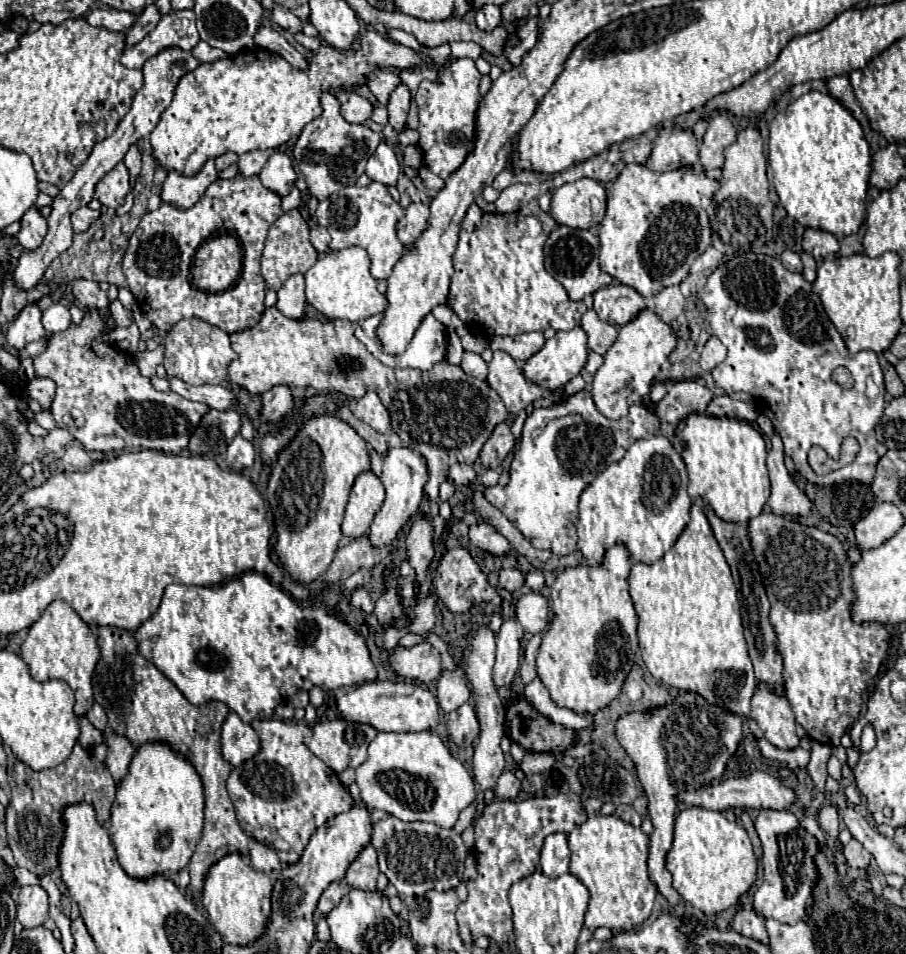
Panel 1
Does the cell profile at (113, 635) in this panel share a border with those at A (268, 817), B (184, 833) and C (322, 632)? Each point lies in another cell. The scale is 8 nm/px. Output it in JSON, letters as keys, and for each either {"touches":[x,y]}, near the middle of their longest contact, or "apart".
{"A":{"touches":[233,805]},"B":{"touches":[199,778]},"C":{"touches":[173,682]}}

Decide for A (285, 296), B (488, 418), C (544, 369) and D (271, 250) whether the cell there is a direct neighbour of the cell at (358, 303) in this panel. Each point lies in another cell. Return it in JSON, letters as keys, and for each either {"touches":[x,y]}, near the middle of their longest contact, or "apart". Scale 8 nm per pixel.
{"A":{"touches":[304,288]},"B":{"touches":[342,318]},"C":"apart","D":{"touches":[313,265]}}

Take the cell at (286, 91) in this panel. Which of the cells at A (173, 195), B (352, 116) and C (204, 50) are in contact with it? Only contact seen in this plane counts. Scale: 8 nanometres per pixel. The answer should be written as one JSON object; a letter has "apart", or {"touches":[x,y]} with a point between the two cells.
{"A":{"touches":[191,174]},"B":{"touches":[344,90]},"C":{"touches":[214,60]}}

